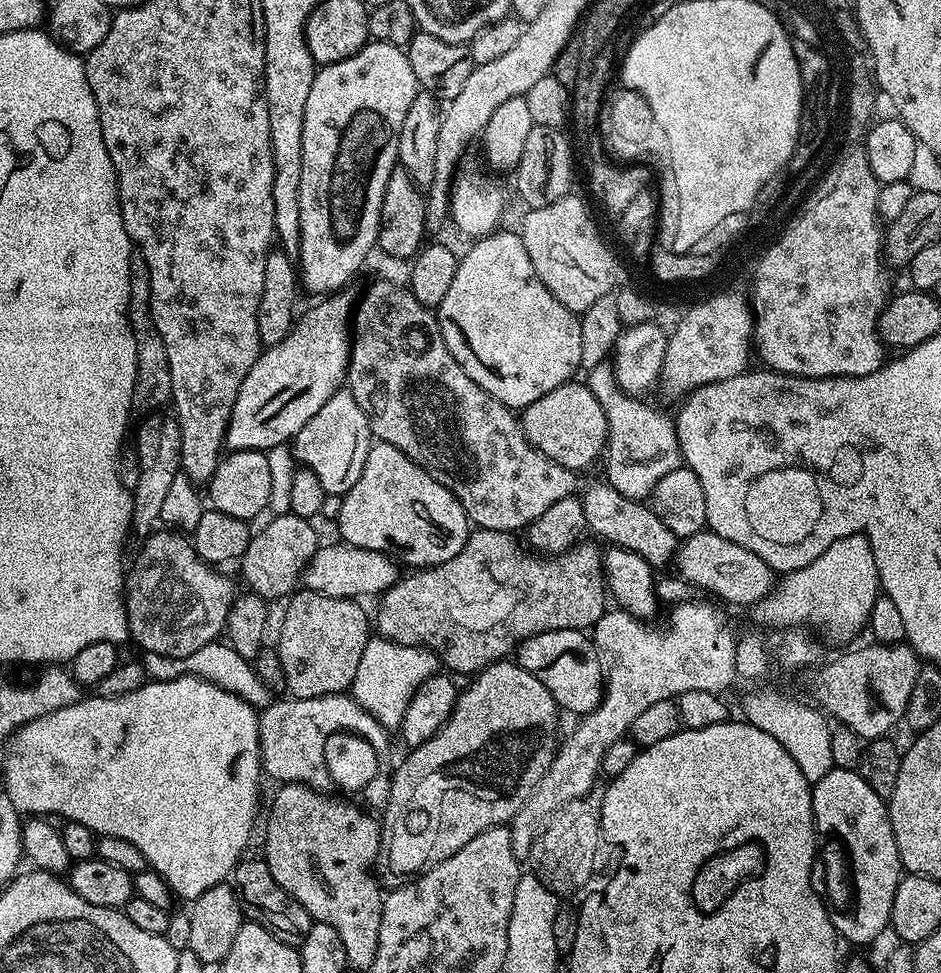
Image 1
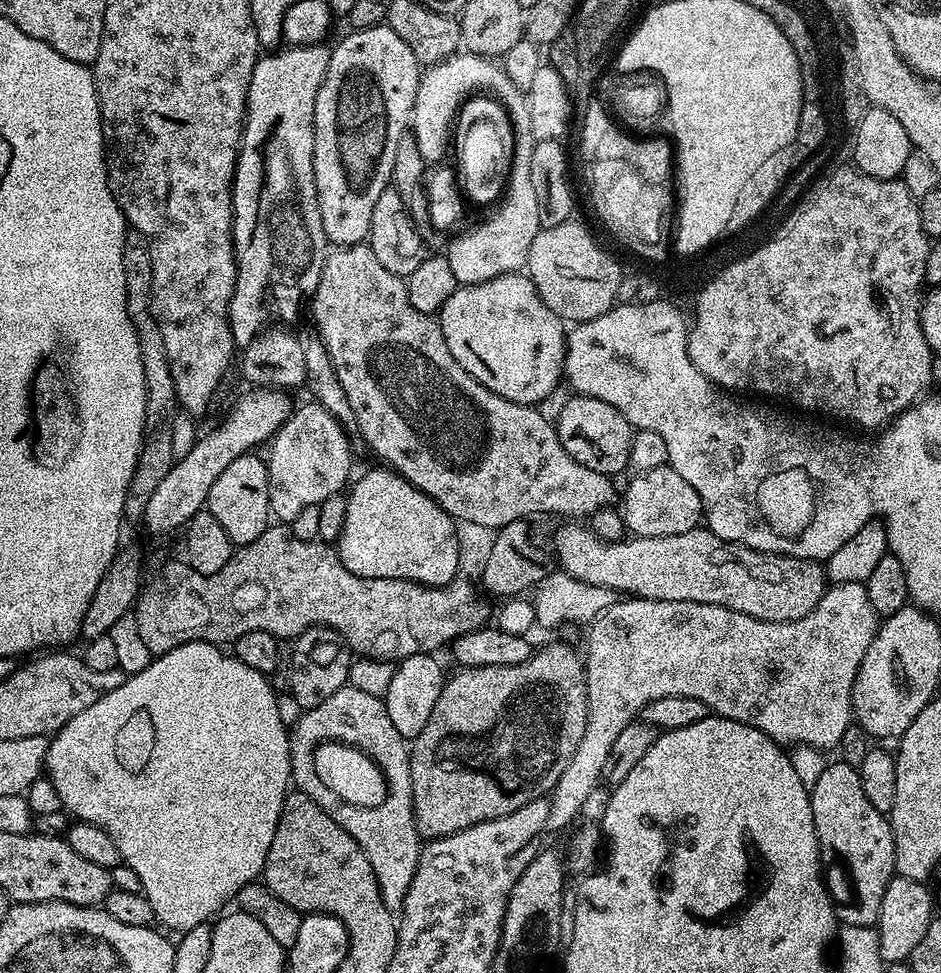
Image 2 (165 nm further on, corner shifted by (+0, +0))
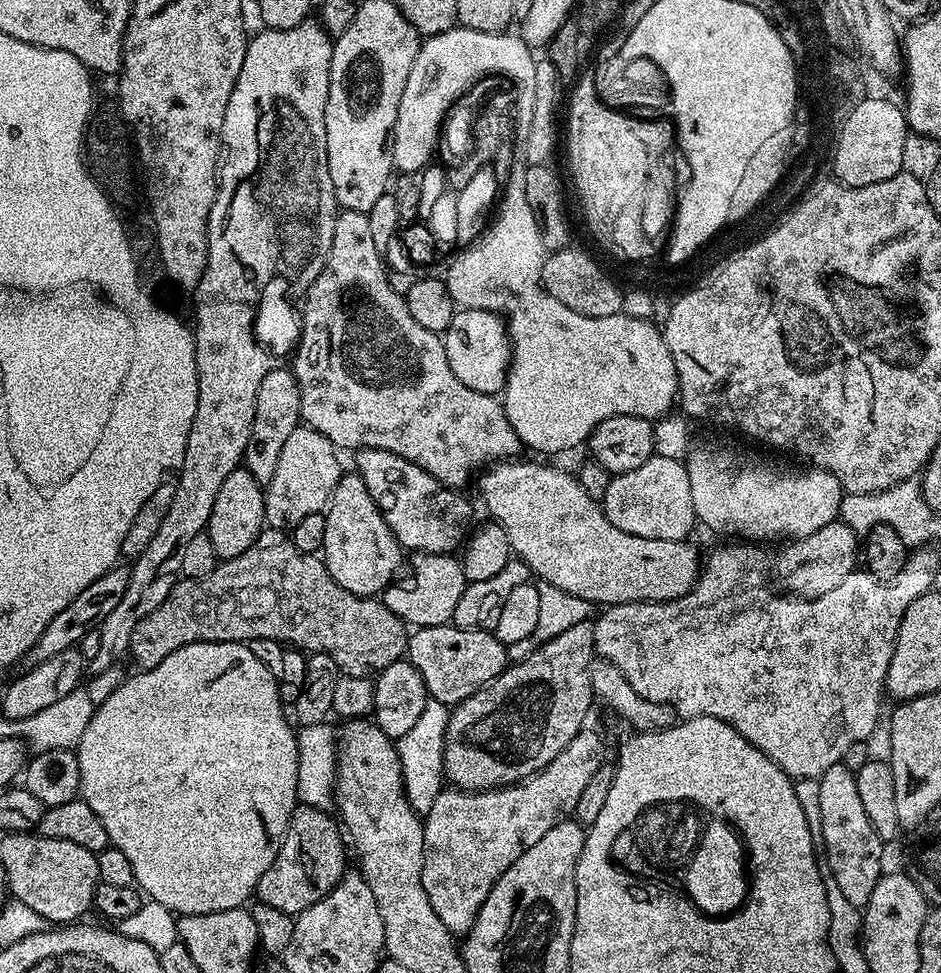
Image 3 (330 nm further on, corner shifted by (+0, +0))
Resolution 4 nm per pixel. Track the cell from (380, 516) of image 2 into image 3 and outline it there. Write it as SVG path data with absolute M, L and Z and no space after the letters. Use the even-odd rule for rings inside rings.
M426 553L415 557L416 565L412 568L412 585L409 588L392 586L383 593L384 605L393 614L400 617L408 626L433 628L451 621L454 606L464 593L465 579L463 563L455 555Z

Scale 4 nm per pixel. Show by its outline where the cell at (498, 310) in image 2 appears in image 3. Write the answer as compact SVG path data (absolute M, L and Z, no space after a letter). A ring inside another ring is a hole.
M460 308L452 316L450 326L442 333L446 358L450 362L450 370L470 390L485 392L491 396L503 393L504 384L508 380L508 365L512 362L512 346L508 338L508 325L497 313L490 310L474 310L473 308Z

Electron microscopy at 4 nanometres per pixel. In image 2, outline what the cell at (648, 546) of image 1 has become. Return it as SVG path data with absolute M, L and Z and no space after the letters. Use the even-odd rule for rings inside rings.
M367 243L340 246L335 251L336 253L333 251L327 257L316 292L310 297L312 320L316 323L315 331L318 333L318 337L328 351L330 362L337 371L338 381L346 390L350 406L353 407L354 414L357 416L359 435L372 447L376 455L384 459L381 461L387 467L399 472L401 476L405 476L414 487L420 488L430 499L441 504L453 520L457 522L465 520L466 523L473 524L476 528L495 530L507 524L527 521L529 519L527 516L536 516L539 512L557 512L558 515L564 516L560 518L590 518L598 510L617 503L618 488L616 492L615 486L612 485L613 477L603 476L598 474L598 470L590 470L588 467L574 462L574 458L570 458L570 454L566 454L566 450L558 438L555 423L549 417L547 420L539 412L541 410L539 407L516 404L512 400L494 394L489 388L479 384L456 361L454 354L450 354L450 350L446 346L446 338L440 329L439 319L435 315L419 312L414 310L414 306L410 306L407 283L390 270L386 270L386 266L382 266L382 262L378 262L374 250L368 247Z

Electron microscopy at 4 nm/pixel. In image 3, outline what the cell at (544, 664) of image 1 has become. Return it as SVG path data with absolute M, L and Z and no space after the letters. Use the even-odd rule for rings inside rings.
M449 622L433 628L417 627L409 635L406 658L418 670L418 674L422 674L422 682L426 682L426 690L431 699L455 706L470 698L470 694L474 694L494 678L498 678L498 674L504 672L510 663L508 652L509 649L498 639L495 631L483 632L477 628L457 628L455 624Z

